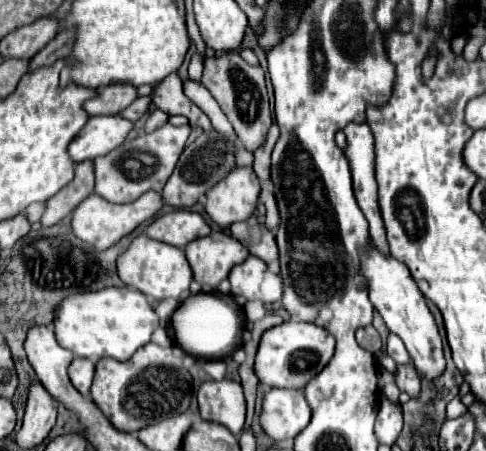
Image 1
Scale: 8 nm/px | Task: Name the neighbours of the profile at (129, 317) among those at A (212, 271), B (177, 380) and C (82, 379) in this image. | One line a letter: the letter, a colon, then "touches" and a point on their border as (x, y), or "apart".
A: apart
B: touches (126, 359)
C: touches (86, 357)

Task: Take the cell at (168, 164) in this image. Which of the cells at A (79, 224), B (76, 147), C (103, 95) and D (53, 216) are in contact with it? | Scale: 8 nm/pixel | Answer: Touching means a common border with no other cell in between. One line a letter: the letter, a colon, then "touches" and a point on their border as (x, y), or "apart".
A: touches (127, 202)
B: touches (111, 150)
C: apart
D: touches (94, 176)

